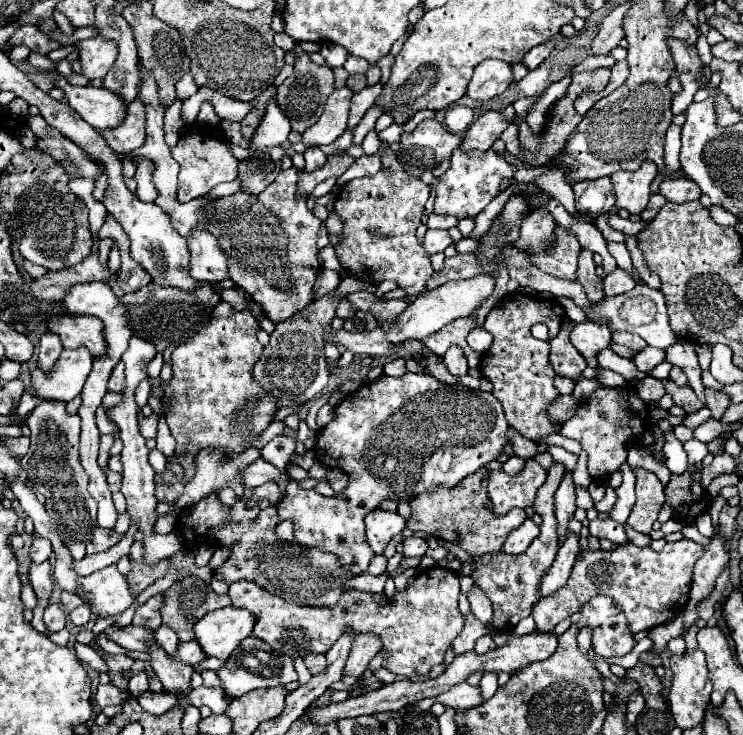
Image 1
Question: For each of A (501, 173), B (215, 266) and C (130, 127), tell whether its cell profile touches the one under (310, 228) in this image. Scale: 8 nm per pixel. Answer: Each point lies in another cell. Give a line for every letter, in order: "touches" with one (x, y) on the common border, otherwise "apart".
A: apart
B: touches (217, 241)
C: touches (144, 123)

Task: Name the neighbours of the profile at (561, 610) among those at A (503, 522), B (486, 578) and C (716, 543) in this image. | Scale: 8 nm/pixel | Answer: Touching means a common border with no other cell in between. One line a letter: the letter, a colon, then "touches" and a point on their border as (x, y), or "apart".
A: apart
B: touches (533, 604)
C: touches (691, 580)

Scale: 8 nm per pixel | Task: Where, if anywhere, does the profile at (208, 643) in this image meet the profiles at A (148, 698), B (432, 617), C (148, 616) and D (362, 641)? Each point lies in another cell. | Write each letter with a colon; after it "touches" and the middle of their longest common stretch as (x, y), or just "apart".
A: apart
B: touches (247, 611)
C: apart
D: apart

